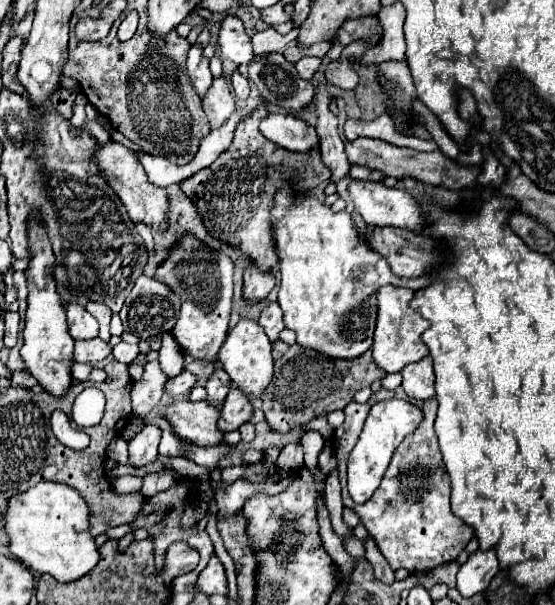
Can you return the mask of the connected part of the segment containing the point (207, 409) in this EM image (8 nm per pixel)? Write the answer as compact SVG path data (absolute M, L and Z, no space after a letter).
M178 400L164 408L166 418L174 424L174 432L196 446L220 444L224 432L218 430L220 408L204 402Z

